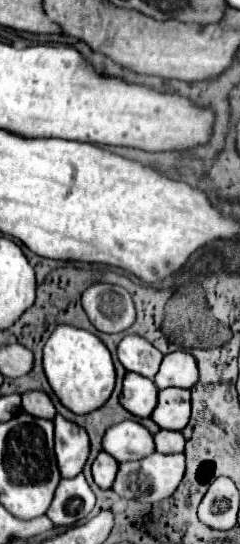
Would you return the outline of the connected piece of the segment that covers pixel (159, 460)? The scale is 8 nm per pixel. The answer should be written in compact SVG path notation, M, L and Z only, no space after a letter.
M154 452L152 456L144 458L144 460L136 460L136 462L122 462L120 470L116 474L116 482L112 486L112 490L122 496L122 498L132 498L138 502L160 502L168 496L172 496L178 488L178 484L184 478L184 470L186 470L186 458L184 454L160 454Z

